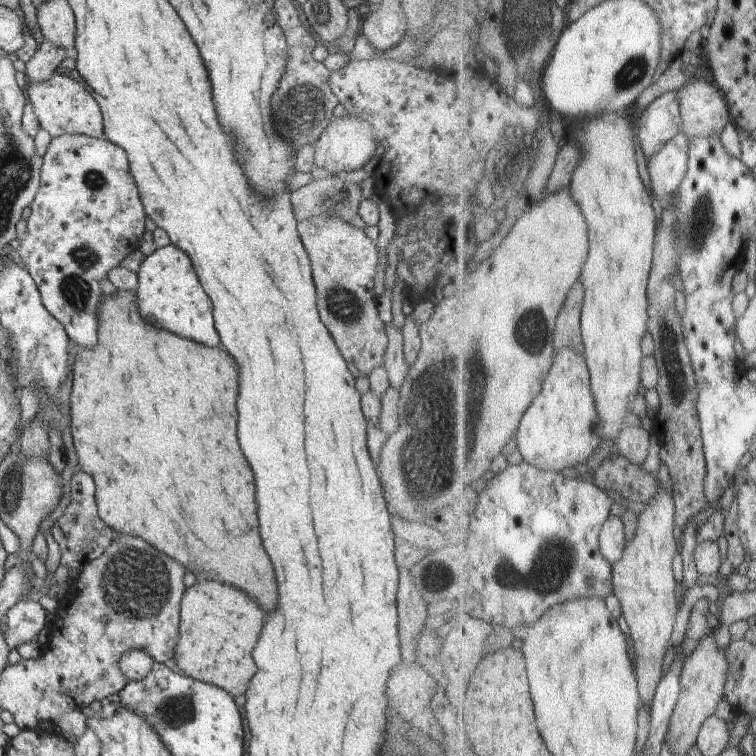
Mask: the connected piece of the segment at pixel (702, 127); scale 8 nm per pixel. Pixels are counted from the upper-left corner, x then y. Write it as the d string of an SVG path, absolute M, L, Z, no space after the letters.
M695 77L688 79L677 93L683 114L683 132L692 140L696 137L720 135L724 132L724 126L733 121L727 98L716 82L712 84Z

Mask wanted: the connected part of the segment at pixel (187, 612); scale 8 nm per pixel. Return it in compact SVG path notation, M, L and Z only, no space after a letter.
M212 580L188 587L181 600L179 639L175 647L178 668L192 678L223 688L233 697L246 694L256 672L252 648L258 640L262 620L264 612L258 602L234 586Z

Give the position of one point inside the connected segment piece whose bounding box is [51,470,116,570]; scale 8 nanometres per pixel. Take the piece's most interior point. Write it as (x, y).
(82, 535)

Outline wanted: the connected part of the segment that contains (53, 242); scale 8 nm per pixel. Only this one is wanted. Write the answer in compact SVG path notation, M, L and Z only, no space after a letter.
M67 134L52 137L47 151L43 156L43 163L40 169L40 184L38 192L29 206L31 208L30 217L27 219L27 228L24 236L20 240L18 252L22 256L27 266L27 271L38 285L41 301L44 308L58 320L64 327L70 340L73 340L77 346L93 347L96 344L97 335L97 306L104 298L100 290L100 280L107 278L108 271L111 268L120 266L120 262L134 252L141 245L141 238L145 232L144 221L146 220L146 211L143 207L137 184L129 169L129 162L126 151L117 144L110 142L105 137L96 138L88 135Z

